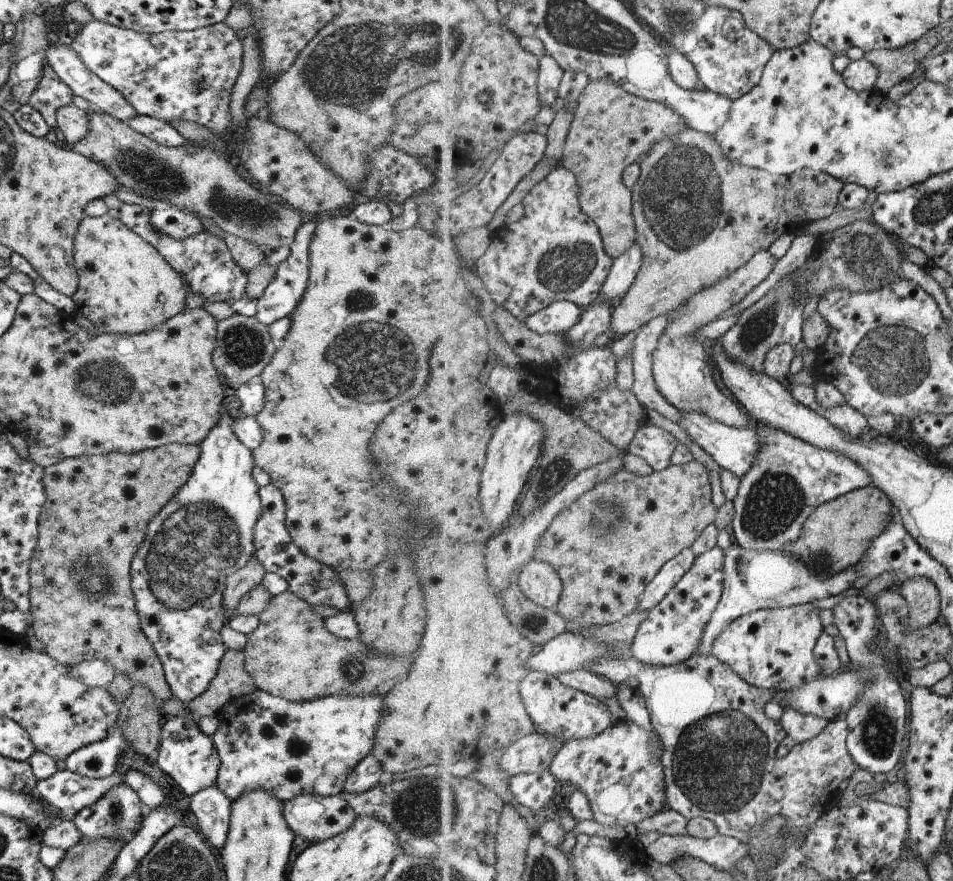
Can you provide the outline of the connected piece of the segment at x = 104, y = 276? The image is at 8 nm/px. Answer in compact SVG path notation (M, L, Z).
M105 214L87 217L79 222L73 238L73 260L77 274L77 289L71 294L75 314L85 317L105 334L140 334L149 332L172 318L185 307L187 289L165 258L133 230Z

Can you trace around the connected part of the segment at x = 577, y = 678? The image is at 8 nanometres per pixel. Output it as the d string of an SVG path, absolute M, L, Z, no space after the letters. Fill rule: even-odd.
M575 670L564 673L559 678L565 685L596 698L615 698L618 695L618 686L615 686L609 678L595 674L591 670Z

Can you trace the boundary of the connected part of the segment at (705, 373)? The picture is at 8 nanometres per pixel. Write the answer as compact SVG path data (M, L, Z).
M760 251L745 266L741 266L737 273L729 274L729 277L723 278L721 282L697 292L677 310L675 319L667 326L659 340L657 351L653 354L653 378L657 390L665 396L669 404L681 411L705 414L728 426L752 428L751 418L746 411L741 410L742 406L717 388L709 364L709 357L712 357L711 345L701 340L700 332L703 326L716 321L723 312L727 312L731 306L741 302L747 294L751 294L757 285L765 282L769 274L775 270L777 261L770 251Z

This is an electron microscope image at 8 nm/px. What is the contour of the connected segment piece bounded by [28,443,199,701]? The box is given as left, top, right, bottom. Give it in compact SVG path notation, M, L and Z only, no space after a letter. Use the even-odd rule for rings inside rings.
M178 443L167 444L153 449L141 450L141 452L133 454L124 454L121 452L112 451L105 455L81 456L62 459L55 465L47 466L43 469L43 492L45 492L45 504L41 506L39 518L37 518L38 538L31 560L29 560L29 592L28 592L28 606L31 616L33 616L31 623L31 633L39 642L43 642L44 652L53 658L58 664L67 668L78 665L83 661L91 660L105 660L115 673L127 676L131 684L145 686L151 690L152 696L158 701L167 701L171 698L171 690L165 682L163 677L163 670L161 662L151 648L149 640L145 638L145 634L141 633L139 627L139 618L135 611L135 602L132 591L130 590L130 564L137 552L137 548L145 537L145 526L171 498L181 489L185 484L189 474L191 473L193 464L197 461L199 456L198 445L181 445Z

